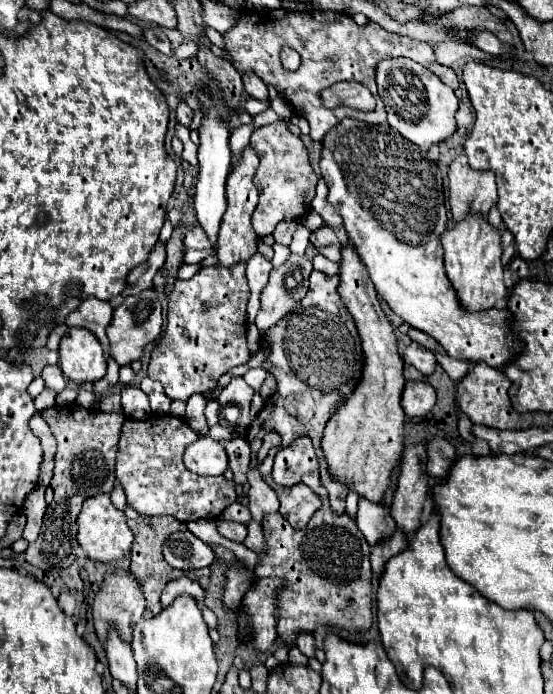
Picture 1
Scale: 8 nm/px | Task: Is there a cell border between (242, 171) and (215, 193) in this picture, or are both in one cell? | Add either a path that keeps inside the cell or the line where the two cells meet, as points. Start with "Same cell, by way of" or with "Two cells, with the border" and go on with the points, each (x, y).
Two cells, with the border (216, 250), (216, 241), (219, 235), (220, 225), (224, 213), (227, 209), (226, 183), (227, 178), (230, 174), (230, 169), (232, 169), (232, 163)

